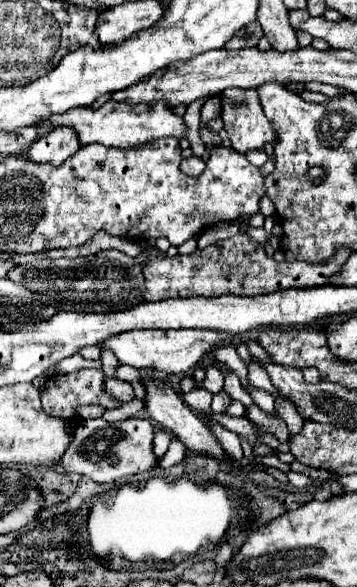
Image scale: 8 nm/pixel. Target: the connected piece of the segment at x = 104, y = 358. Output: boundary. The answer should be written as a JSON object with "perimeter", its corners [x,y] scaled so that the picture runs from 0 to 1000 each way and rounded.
{"perimeter":[[[289,598],[289,601],[283,601],[283,618],[289,618],[294,639],[317,642],[317,635],[322,635],[322,629],[328,629],[328,622],[333,622],[333,615],[322,612],[322,605],[311,605],[311,598]]]}

